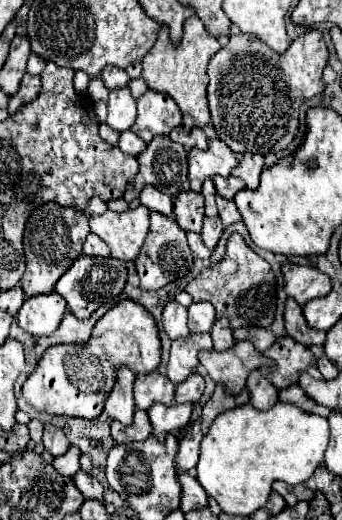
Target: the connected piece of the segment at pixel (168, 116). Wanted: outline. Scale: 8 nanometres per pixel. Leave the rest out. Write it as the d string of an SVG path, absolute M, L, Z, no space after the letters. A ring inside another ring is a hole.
M146 91L138 99L138 117L132 125L132 131L148 143L154 135L168 135L180 123L182 113L170 95L160 91Z

